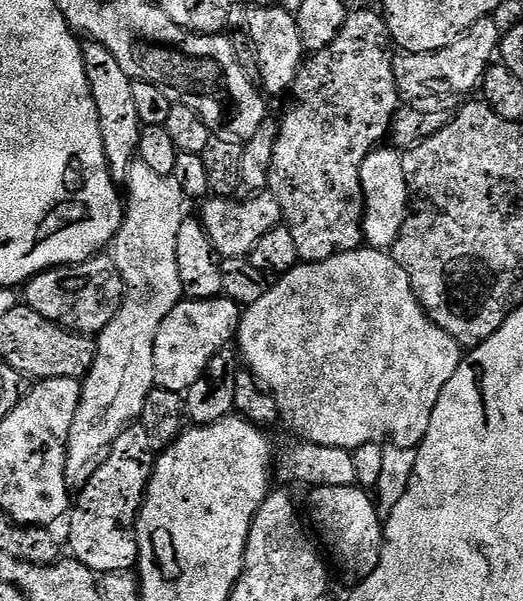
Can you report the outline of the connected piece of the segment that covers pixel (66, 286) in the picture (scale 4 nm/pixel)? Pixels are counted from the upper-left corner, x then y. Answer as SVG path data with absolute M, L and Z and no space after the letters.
M101 253L95 259L71 263L69 267L52 267L35 275L23 284L22 299L34 313L46 317L46 321L54 321L77 335L96 337L110 325L120 308L124 300L124 283L112 258Z

